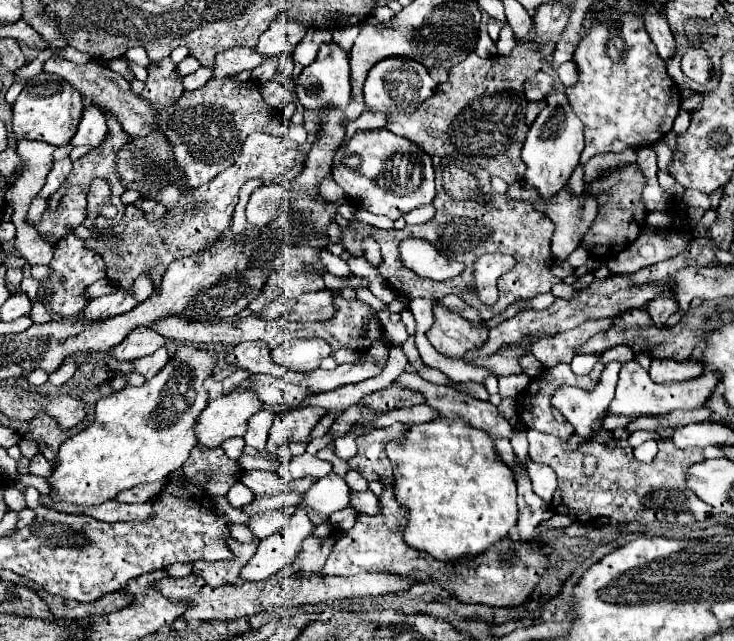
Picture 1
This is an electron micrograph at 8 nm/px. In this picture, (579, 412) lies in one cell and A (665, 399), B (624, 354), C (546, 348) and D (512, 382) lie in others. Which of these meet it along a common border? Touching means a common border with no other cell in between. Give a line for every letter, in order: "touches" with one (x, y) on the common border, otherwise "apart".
A: touches (616, 385)
B: touches (614, 360)
C: apart
D: apart

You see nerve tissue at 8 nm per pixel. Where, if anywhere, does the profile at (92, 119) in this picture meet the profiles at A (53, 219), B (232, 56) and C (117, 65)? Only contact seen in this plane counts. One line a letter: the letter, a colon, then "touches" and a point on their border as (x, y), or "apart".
A: touches (105, 122)
B: apart
C: apart

